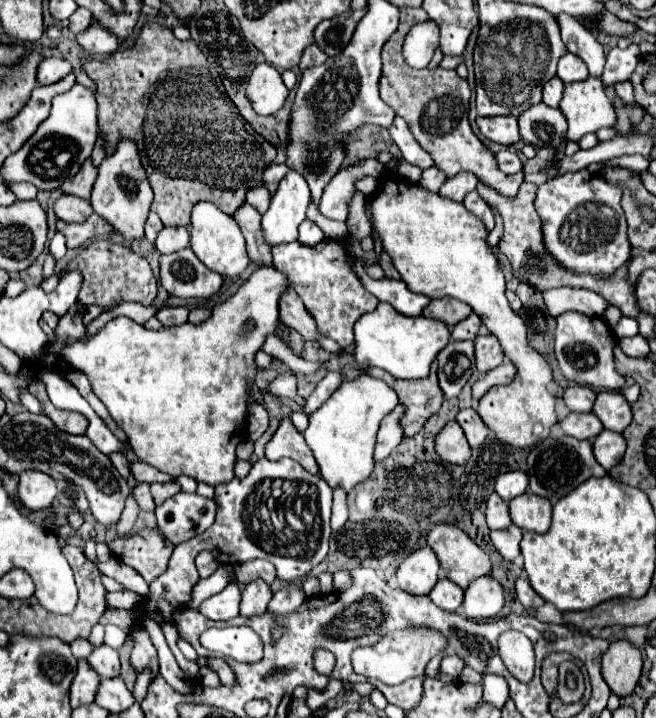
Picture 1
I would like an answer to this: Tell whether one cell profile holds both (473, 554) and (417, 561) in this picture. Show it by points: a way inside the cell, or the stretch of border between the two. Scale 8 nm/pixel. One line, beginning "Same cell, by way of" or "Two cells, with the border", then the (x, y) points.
Two cells, with the border (425, 543), (428, 546), (432, 547), (434, 554), (436, 554), (436, 556), (438, 557), (438, 560), (441, 564), (443, 575)

